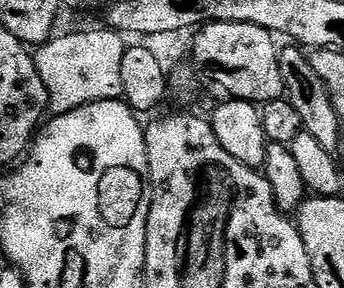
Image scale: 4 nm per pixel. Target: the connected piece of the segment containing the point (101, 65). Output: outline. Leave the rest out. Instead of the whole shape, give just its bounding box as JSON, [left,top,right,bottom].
[36,29,127,114]

